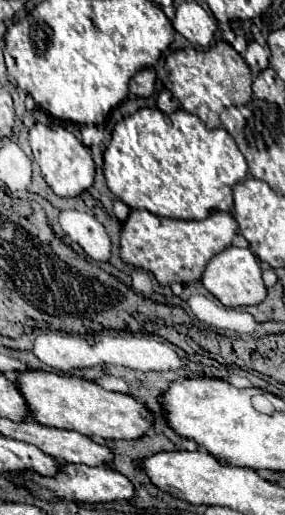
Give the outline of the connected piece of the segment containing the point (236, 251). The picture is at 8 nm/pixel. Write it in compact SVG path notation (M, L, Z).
M227 247L219 255L215 255L203 273L201 279L203 287L213 293L221 305L225 307L241 307L241 305L257 305L265 299L267 289L263 285L261 277L261 267L257 263L257 257L251 253L251 249L241 249L241 247Z

